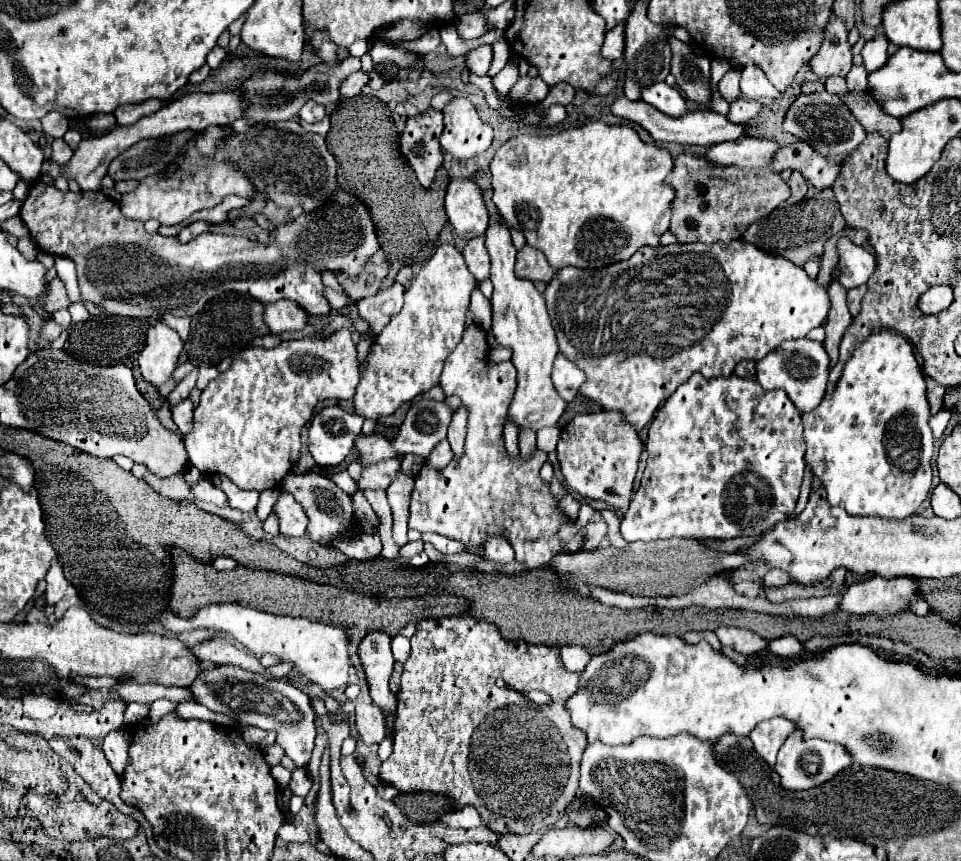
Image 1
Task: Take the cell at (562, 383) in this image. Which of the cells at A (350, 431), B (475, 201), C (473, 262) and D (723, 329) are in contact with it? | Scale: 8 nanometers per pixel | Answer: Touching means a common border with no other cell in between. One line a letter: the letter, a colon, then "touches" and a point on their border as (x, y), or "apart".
A: apart
B: apart
C: apart
D: touches (577, 368)

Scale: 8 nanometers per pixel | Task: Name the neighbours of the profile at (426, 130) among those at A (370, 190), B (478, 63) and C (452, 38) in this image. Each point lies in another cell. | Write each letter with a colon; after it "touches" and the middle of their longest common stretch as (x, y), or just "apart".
A: touches (412, 168)
B: apart
C: apart

